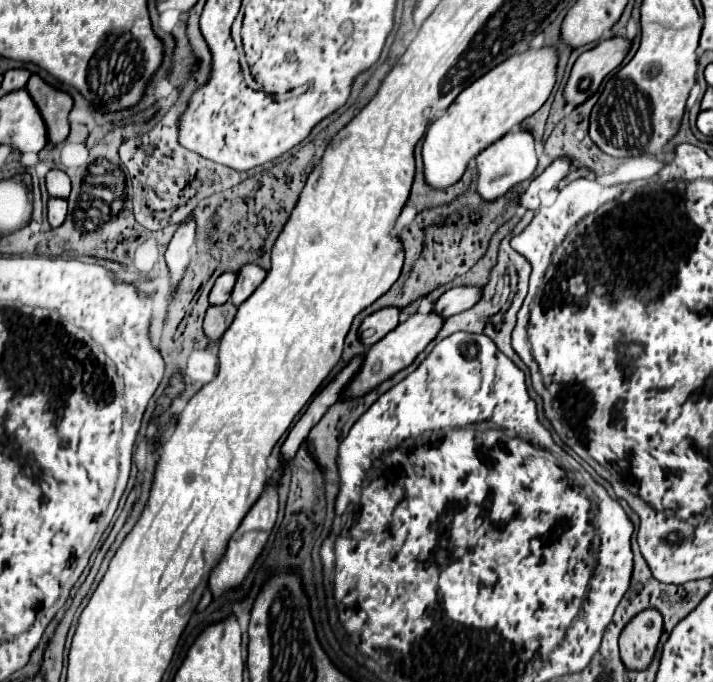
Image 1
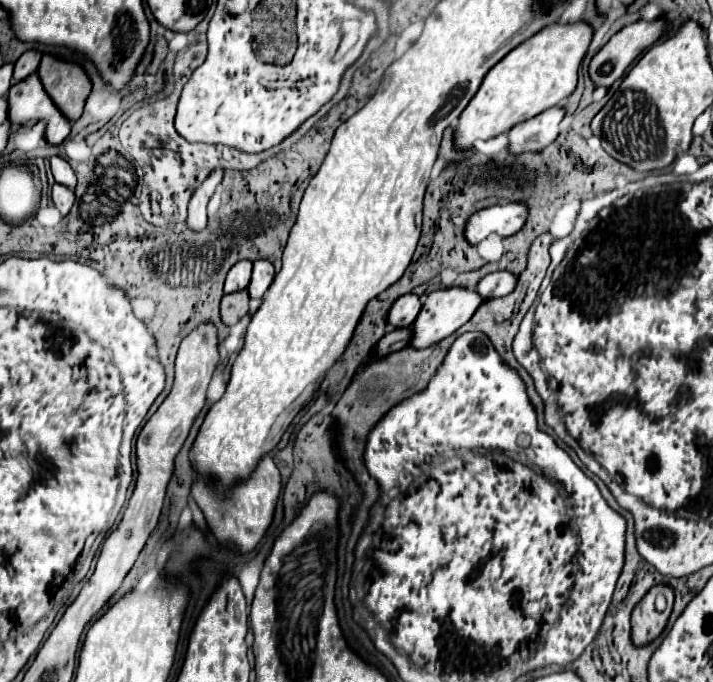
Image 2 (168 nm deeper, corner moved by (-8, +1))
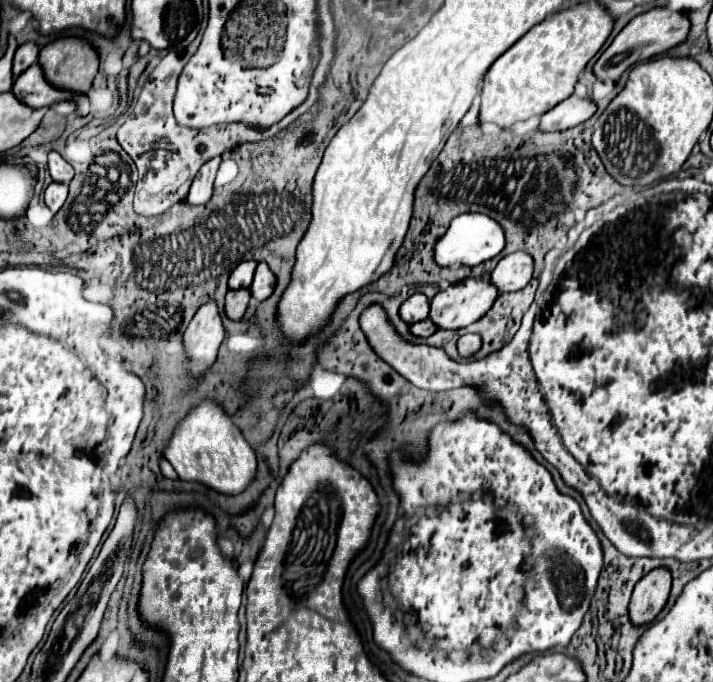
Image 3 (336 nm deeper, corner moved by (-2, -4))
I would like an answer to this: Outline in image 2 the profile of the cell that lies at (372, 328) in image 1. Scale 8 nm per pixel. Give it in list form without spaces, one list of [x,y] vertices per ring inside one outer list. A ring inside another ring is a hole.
[[[407,293],[395,301],[395,305],[389,311],[389,325],[395,329],[399,327],[411,327],[411,323],[417,319],[421,311],[421,299],[415,293]]]

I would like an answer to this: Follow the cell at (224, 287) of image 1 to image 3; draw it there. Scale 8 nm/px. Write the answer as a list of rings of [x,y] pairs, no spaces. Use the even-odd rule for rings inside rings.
[[[241,262],[229,276],[229,290],[239,290],[239,288],[249,288],[253,280],[257,262]]]

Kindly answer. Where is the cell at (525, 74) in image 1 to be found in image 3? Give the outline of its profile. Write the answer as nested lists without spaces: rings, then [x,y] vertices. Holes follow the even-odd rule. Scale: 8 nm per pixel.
[[[599,2],[563,8],[545,22],[533,26],[505,56],[499,56],[483,78],[479,124],[493,122],[509,128],[515,122],[541,116],[573,94],[579,72],[601,50],[611,34],[613,18]]]

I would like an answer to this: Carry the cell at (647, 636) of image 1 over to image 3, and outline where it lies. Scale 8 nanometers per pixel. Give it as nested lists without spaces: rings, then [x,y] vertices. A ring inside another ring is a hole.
[[[657,568],[643,576],[631,596],[629,618],[635,626],[649,624],[657,618],[657,614],[665,608],[671,592],[671,576],[669,570]]]

